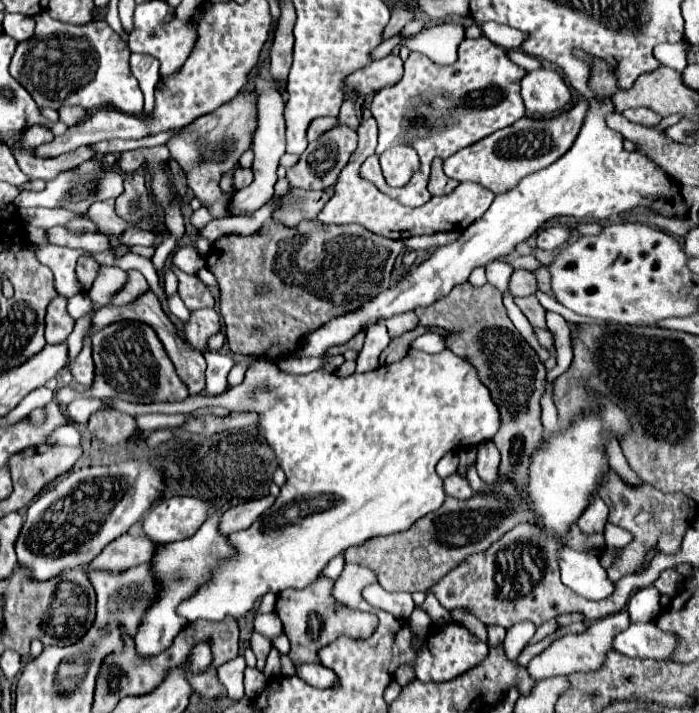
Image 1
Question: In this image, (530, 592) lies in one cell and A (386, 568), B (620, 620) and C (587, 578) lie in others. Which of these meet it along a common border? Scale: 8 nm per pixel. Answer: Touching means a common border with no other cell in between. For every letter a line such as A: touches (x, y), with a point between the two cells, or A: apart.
A: touches (472, 554)
B: touches (605, 616)
C: touches (574, 590)

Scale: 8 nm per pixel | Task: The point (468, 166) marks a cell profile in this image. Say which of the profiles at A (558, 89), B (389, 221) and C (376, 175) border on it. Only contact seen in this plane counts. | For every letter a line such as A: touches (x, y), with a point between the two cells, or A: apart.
A: touches (547, 117)
B: touches (480, 185)
C: touches (483, 137)

